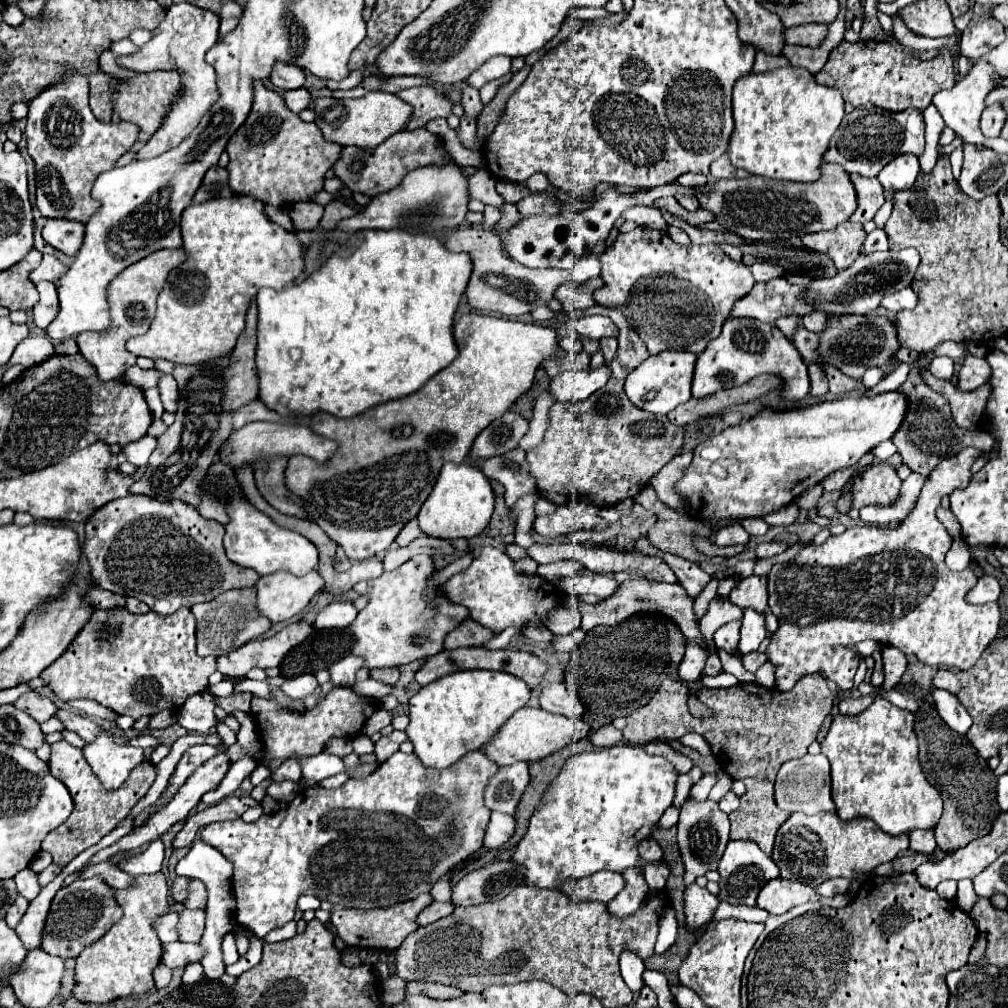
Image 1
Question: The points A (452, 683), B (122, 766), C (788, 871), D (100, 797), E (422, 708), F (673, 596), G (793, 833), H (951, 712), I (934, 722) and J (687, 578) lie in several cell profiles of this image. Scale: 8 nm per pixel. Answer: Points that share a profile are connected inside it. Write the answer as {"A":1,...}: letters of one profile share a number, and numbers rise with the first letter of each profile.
{"A":1,"B":2,"C":3,"D":4,"E":1,"F":5,"G":3,"H":6,"I":7,"J":8}

